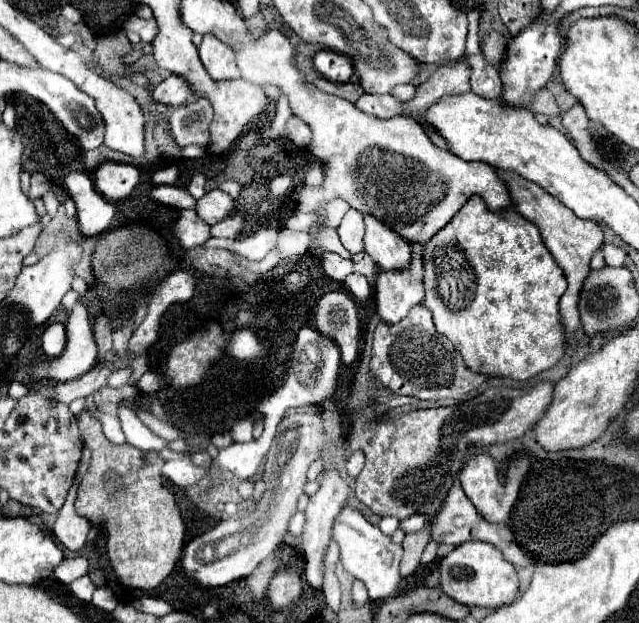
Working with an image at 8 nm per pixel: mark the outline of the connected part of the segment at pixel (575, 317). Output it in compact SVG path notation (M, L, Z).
M494 168L500 178L504 180L510 198L512 198L512 208L522 214L526 220L530 220L532 224L538 226L542 240L546 244L546 248L550 250L550 254L554 256L554 260L560 264L560 268L566 274L568 280L568 290L564 292L564 296L560 298L560 320L564 326L564 334L570 338L582 324L580 324L580 312L578 312L578 300L580 300L580 288L584 286L584 280L588 278L590 272L590 256L602 246L604 242L604 234L602 228L596 222L588 222L588 220L580 220L570 208L566 208L564 204L560 204L554 196L550 196L548 192L544 192L536 182L530 182L526 178L522 178L516 172L504 172L500 168Z

